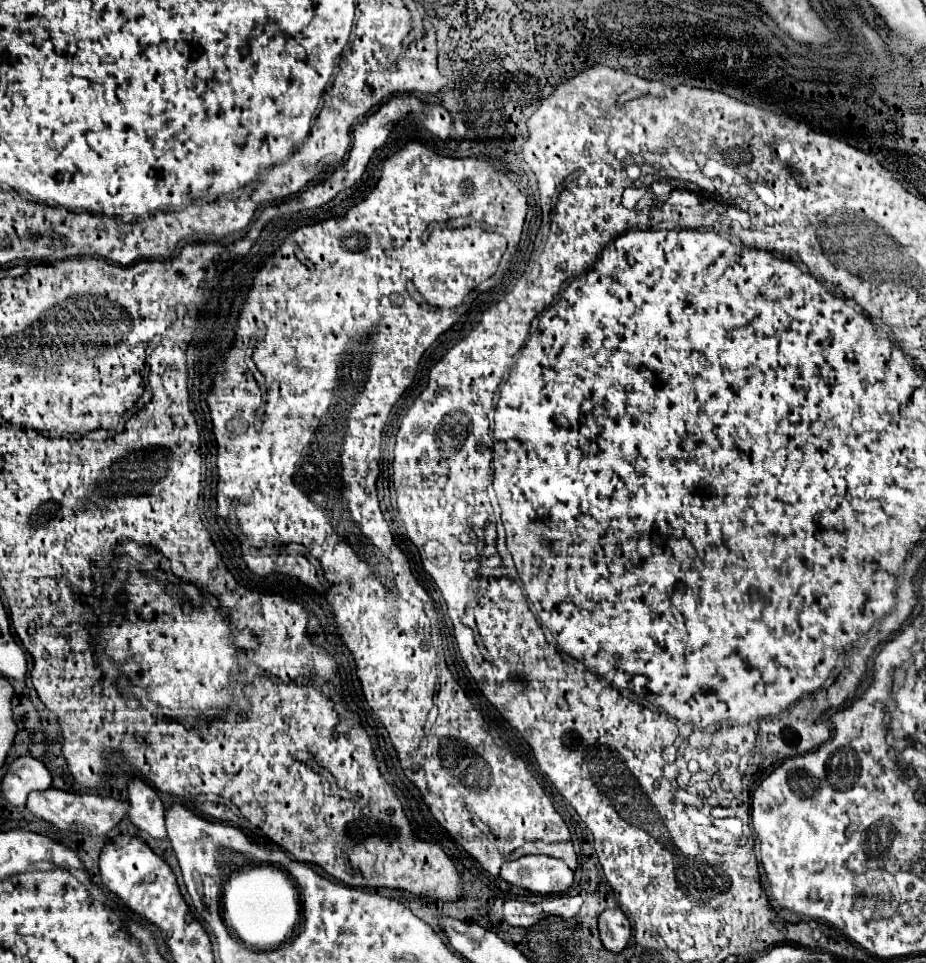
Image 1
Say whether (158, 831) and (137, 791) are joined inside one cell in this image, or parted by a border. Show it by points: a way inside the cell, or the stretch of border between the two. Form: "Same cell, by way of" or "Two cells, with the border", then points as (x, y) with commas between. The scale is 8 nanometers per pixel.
Same cell, by way of (145, 811)

